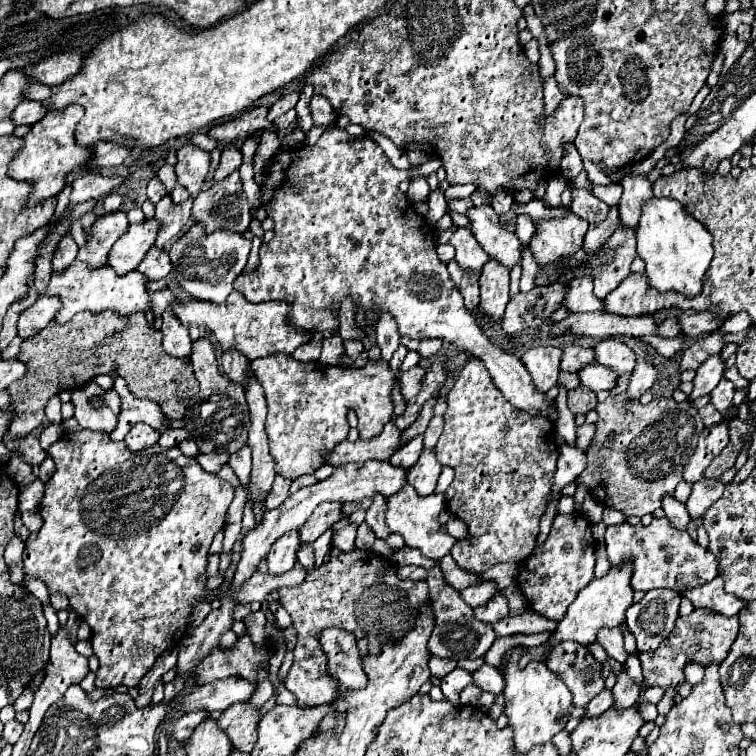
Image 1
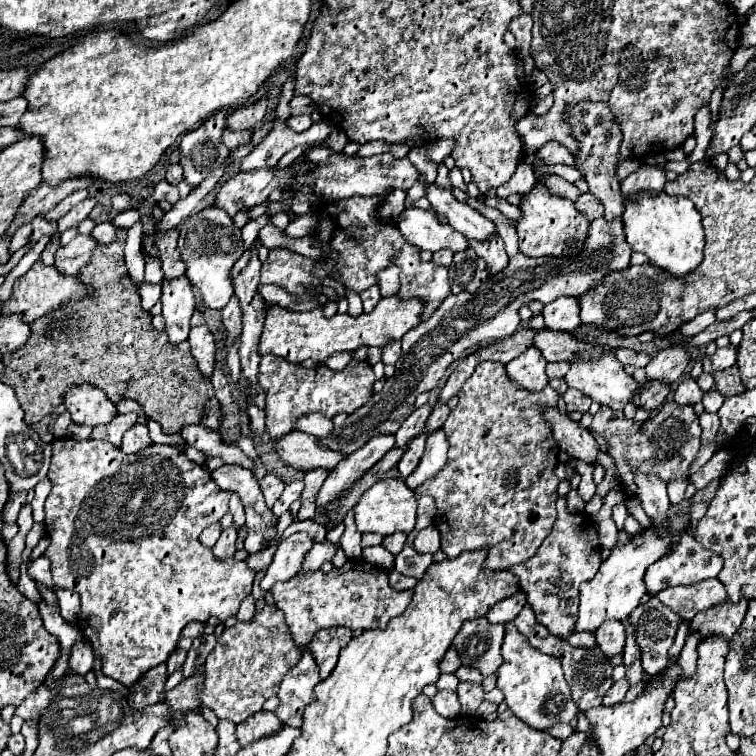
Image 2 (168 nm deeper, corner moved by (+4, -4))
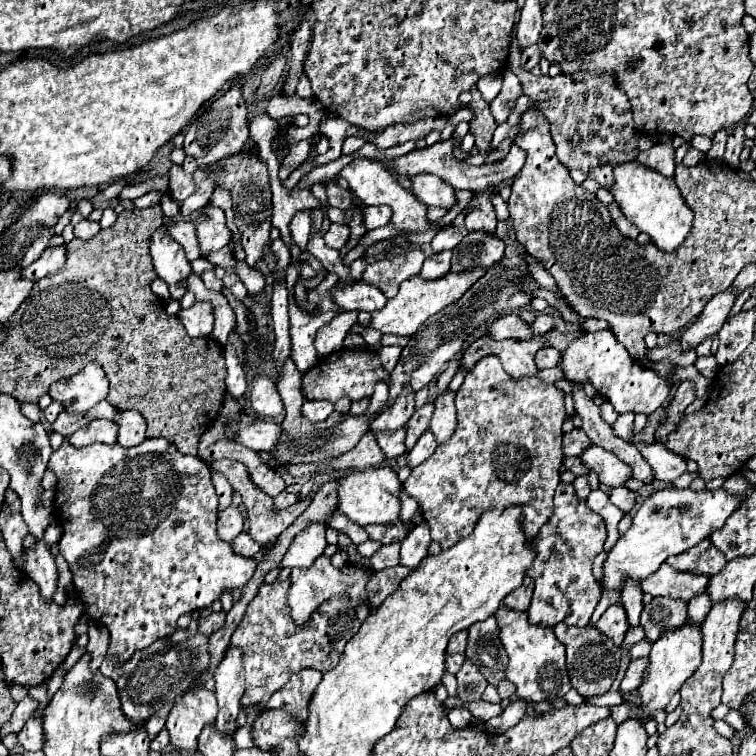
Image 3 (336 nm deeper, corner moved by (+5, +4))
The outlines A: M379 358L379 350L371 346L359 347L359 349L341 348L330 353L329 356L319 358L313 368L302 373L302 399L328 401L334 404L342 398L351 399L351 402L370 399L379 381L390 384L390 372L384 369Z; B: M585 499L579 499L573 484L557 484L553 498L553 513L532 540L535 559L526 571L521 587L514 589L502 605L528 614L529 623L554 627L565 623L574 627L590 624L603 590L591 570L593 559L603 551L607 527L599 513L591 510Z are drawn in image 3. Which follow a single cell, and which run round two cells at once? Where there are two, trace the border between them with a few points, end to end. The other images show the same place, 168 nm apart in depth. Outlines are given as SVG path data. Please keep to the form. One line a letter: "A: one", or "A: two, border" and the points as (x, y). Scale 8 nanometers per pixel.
A: one
B: two, border (526, 576), (533, 581), (533, 591), (526, 612)

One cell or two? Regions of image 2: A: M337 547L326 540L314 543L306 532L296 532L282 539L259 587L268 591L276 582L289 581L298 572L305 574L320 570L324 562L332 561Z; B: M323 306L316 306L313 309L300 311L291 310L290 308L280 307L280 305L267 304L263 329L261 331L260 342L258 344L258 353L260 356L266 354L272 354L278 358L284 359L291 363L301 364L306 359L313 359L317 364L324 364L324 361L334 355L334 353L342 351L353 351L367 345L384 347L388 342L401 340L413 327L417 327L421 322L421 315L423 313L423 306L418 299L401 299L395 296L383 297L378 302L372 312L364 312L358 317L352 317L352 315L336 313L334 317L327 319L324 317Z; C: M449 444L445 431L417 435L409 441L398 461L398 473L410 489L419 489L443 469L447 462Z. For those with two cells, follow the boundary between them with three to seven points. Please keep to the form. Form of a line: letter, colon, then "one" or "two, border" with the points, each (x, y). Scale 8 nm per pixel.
A: two, border (315, 544), (306, 552), (301, 561), (299, 571)
B: one
C: two, border (427, 434), (423, 452), (417, 465), (405, 479)

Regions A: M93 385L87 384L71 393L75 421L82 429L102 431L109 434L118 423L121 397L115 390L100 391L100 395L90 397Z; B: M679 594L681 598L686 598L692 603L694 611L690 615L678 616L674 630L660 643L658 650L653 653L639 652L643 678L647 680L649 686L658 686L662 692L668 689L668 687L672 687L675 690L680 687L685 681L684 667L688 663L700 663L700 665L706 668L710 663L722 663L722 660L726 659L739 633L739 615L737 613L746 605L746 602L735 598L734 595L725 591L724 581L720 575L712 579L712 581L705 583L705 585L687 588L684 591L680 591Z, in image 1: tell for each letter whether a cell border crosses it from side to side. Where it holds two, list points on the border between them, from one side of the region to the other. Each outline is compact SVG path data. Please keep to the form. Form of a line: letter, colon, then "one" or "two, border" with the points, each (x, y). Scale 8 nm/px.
A: one
B: two, border (694, 608), (703, 607), (727, 615), (736, 615)

